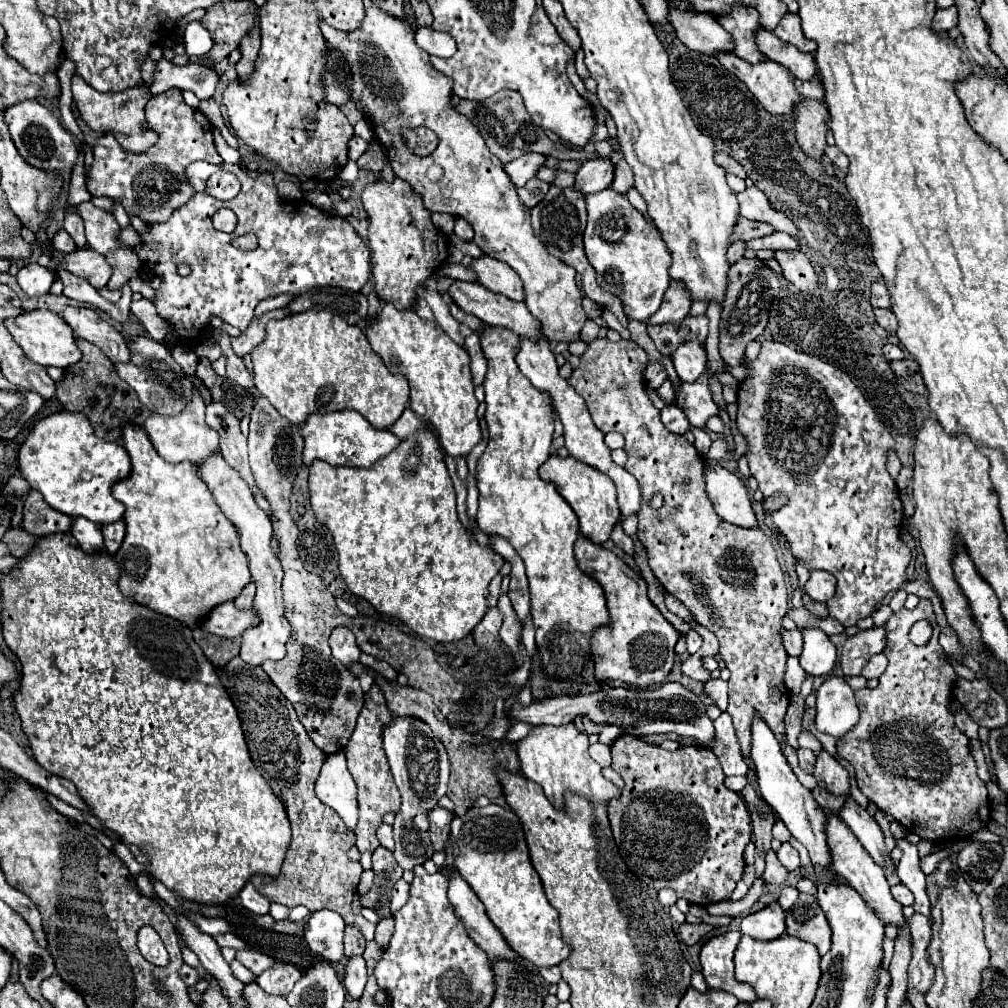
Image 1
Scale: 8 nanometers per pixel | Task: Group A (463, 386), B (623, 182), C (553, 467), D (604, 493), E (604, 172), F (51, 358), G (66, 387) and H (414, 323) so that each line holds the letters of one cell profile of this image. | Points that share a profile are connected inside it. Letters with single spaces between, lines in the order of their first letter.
A H
B
C D
E
F
G

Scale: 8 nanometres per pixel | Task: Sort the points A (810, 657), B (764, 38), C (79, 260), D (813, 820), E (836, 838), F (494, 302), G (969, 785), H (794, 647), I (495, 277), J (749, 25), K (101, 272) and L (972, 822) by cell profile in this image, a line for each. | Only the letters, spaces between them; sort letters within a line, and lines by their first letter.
A
B
C K
D
E
F
G L
H
I
J

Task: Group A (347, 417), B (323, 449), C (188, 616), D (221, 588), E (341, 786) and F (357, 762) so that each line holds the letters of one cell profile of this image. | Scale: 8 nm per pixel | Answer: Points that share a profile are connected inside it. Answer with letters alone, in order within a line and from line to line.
A B
C D
E
F

